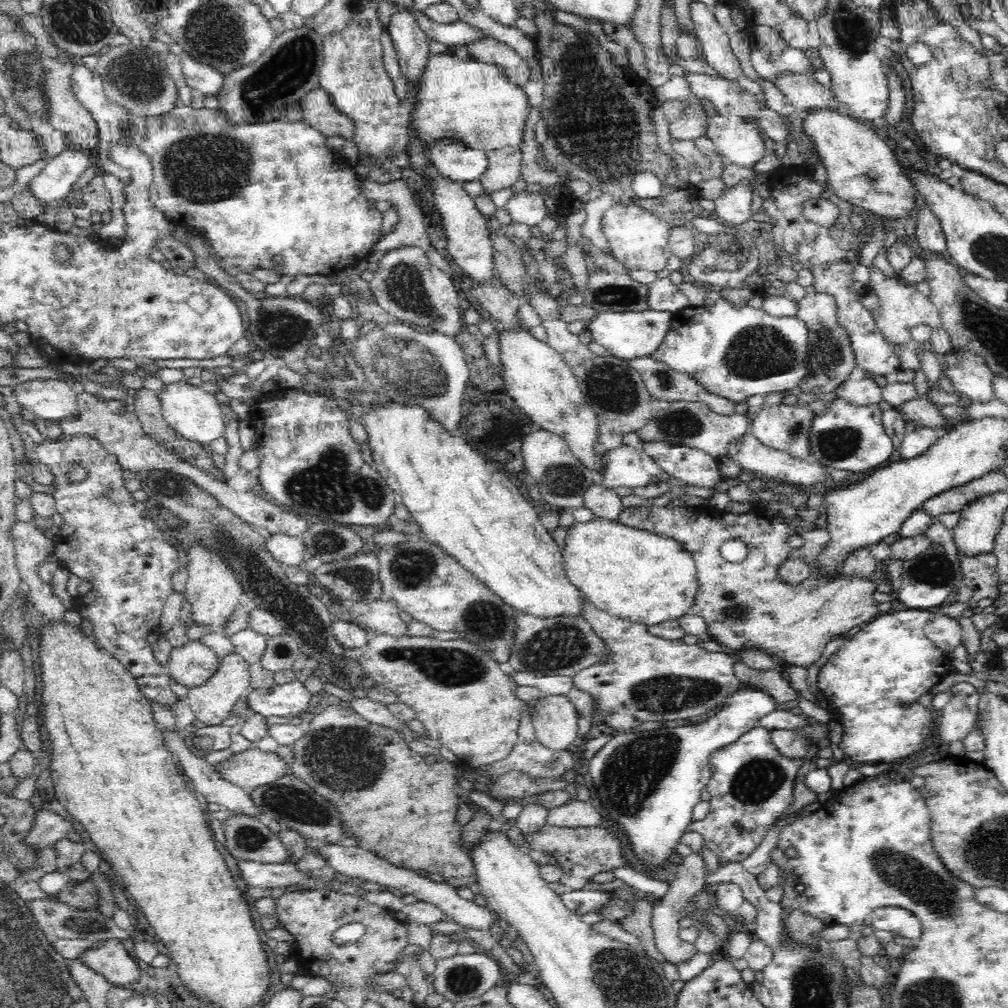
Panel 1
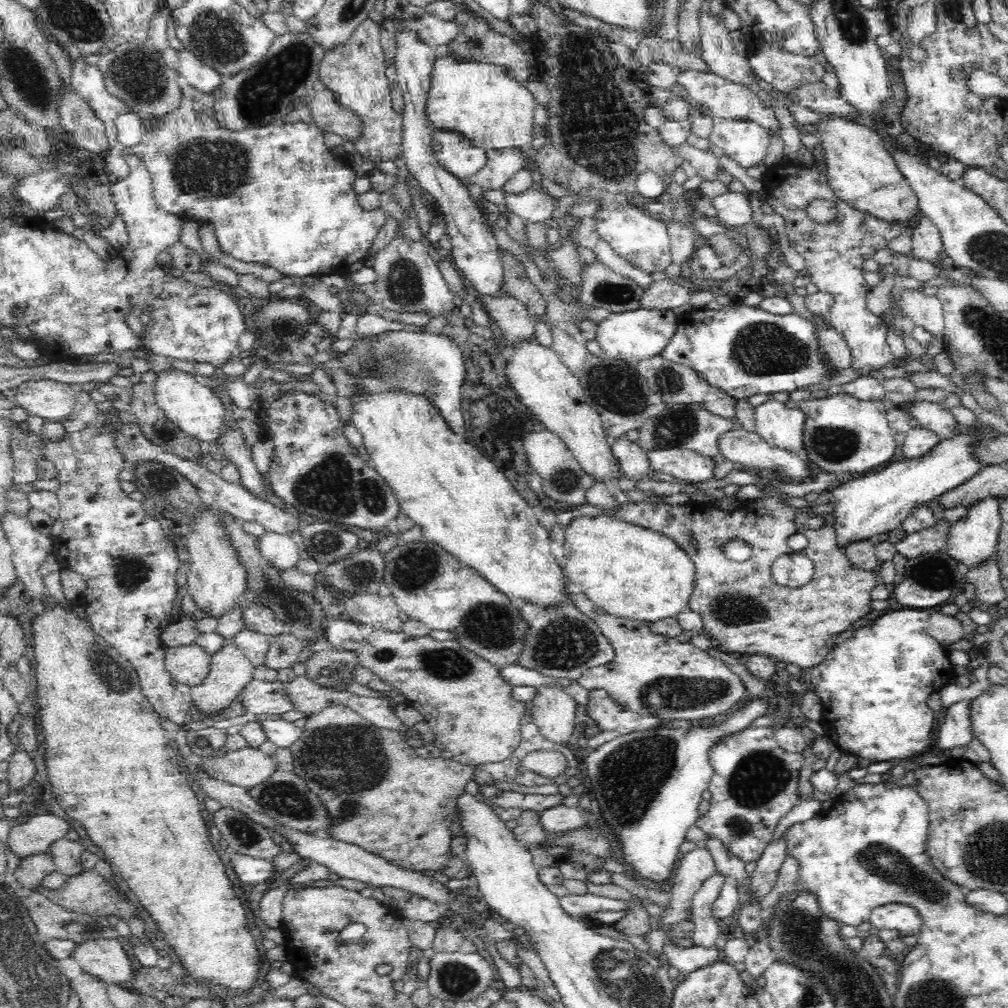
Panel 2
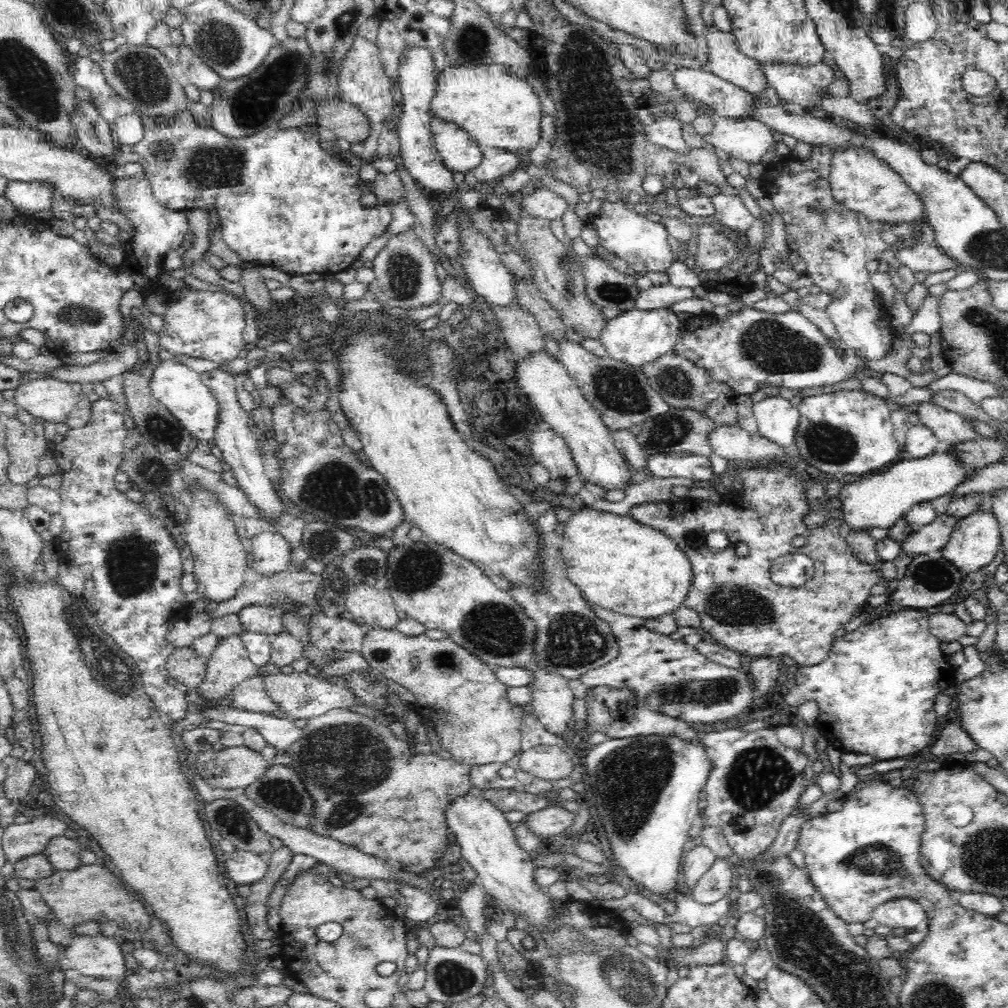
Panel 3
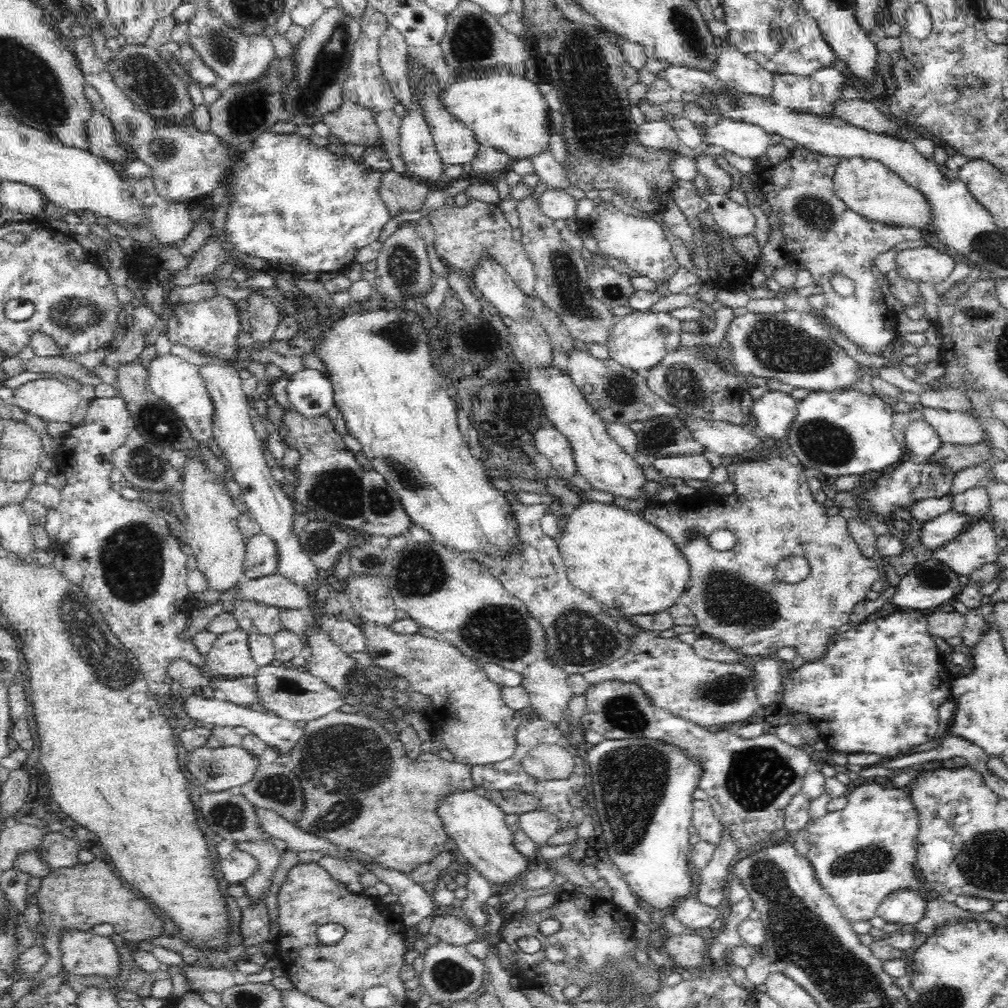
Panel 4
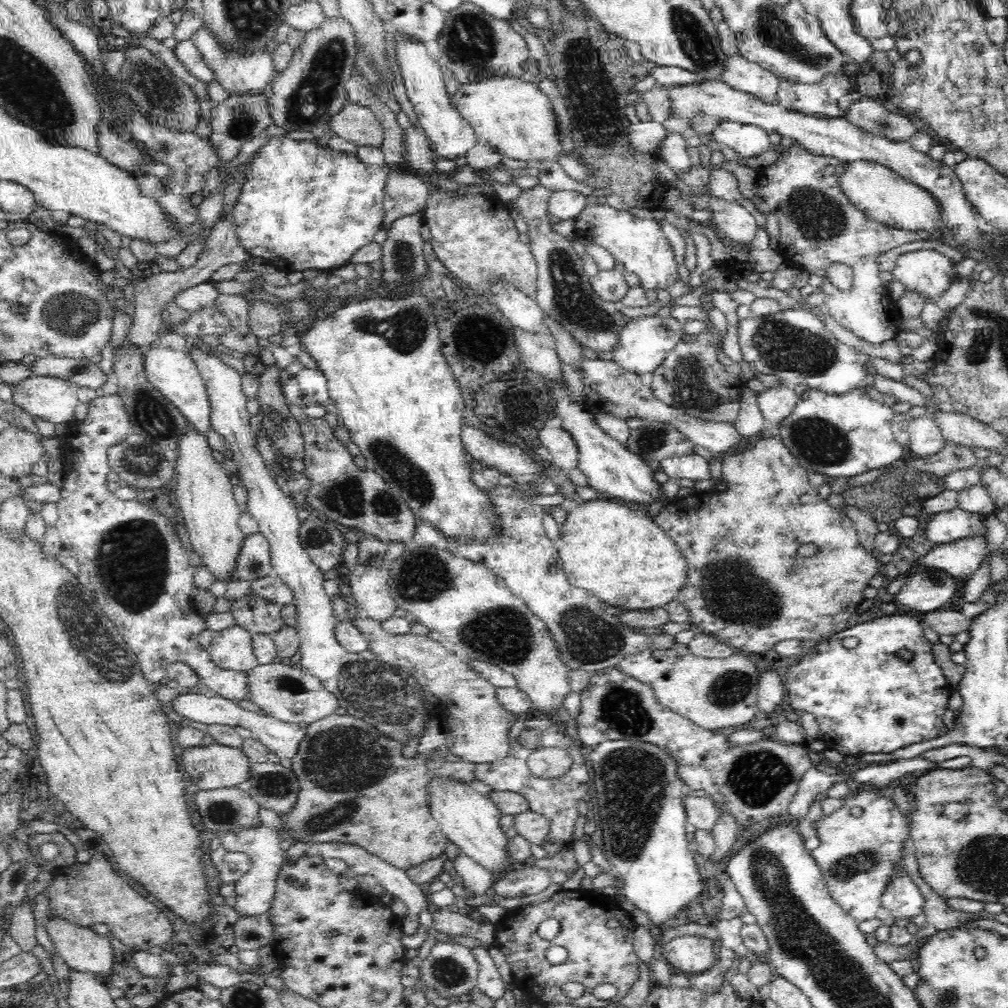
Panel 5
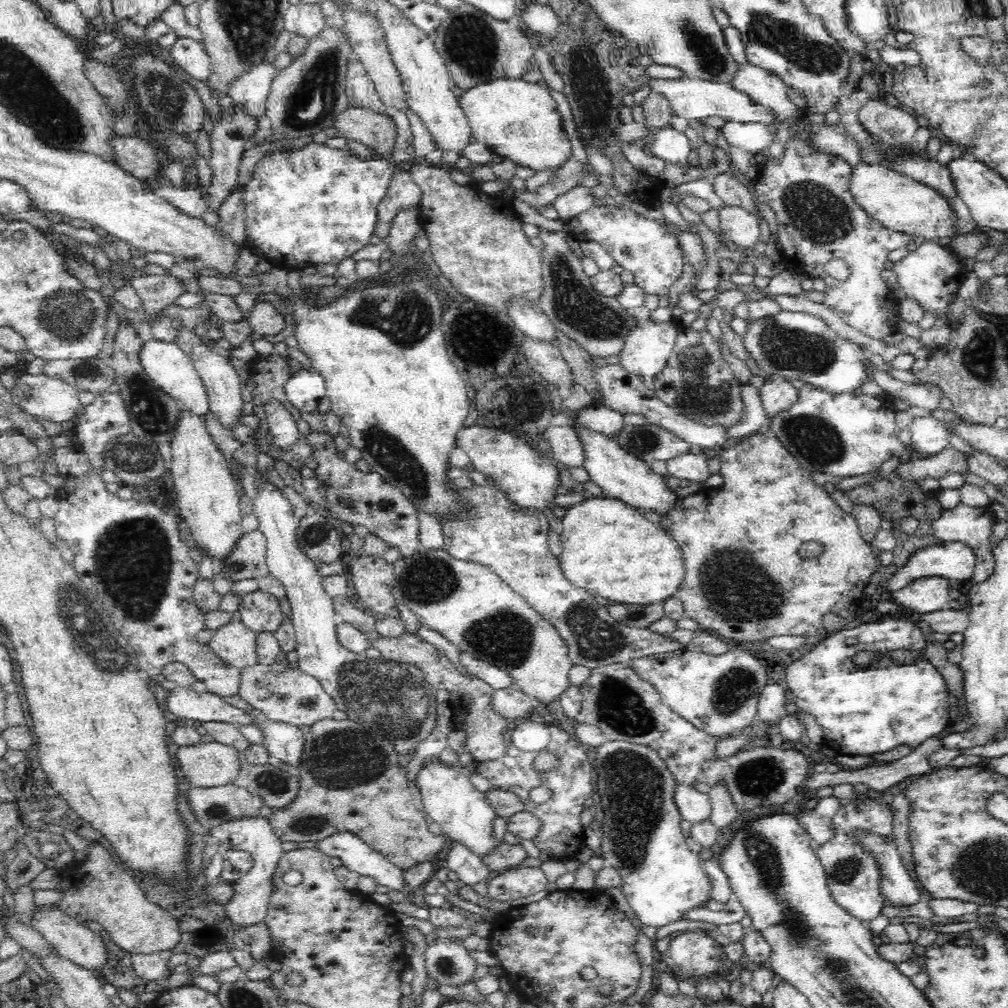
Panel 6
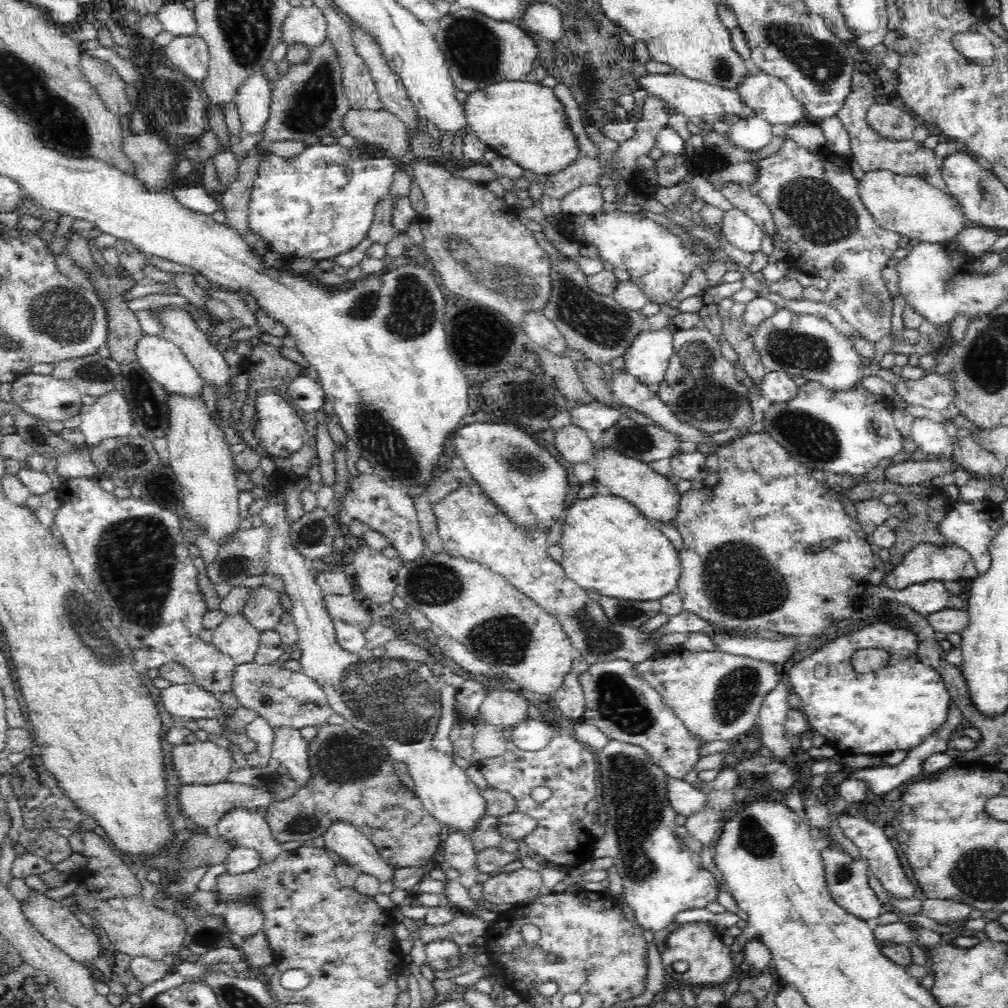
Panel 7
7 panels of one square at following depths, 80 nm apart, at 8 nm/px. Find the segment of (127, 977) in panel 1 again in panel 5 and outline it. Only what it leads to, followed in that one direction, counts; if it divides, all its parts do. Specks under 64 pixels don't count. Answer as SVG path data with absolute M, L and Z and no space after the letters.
M54 917L49 918L50 920L45 925L49 939L56 945L55 948L60 958L64 960L64 964L70 971L105 978L114 975L114 948L106 936L98 936L96 932L78 927L68 921L54 919Z

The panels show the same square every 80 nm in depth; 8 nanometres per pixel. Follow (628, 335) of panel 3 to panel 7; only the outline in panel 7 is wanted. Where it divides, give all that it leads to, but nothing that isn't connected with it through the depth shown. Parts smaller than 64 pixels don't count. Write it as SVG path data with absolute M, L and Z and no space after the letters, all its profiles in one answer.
M668 325L660 330L646 328L638 331L625 348L623 355L625 371L638 381L659 384L673 351L673 333Z

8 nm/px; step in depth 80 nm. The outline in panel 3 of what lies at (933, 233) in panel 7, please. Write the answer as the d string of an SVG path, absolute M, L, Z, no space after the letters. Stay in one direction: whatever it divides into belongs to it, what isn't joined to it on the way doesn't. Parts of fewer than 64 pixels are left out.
M850 143L845 147L831 148L829 181L834 198L848 209L865 214L875 222L890 224L925 220L921 198L905 182L890 163L878 157L866 145Z

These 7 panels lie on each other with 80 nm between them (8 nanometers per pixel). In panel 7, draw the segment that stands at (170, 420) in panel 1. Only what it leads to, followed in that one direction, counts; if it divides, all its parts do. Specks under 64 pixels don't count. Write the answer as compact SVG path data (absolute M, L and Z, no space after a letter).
M144 334L136 346L136 356L140 366L152 377L158 384L162 385L169 394L177 394L184 398L202 399L202 390L204 390L203 378L199 372L190 363L187 356L172 341L161 335Z

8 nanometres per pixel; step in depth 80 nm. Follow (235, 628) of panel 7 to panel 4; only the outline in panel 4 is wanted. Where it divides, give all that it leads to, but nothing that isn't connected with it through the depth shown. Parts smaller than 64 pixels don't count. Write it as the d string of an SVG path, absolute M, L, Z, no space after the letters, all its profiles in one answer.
M238 629L218 636L207 654L205 668L209 679L218 678L220 681L255 677L259 666L252 658L247 633Z

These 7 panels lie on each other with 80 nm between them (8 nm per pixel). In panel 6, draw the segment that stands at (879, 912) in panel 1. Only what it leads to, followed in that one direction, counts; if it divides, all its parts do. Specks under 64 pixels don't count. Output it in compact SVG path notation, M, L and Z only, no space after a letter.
M858 833L858 839L868 851L872 851L882 867L881 893L884 900L894 908L910 908L920 902L920 888L910 876L896 845L884 842L869 833Z

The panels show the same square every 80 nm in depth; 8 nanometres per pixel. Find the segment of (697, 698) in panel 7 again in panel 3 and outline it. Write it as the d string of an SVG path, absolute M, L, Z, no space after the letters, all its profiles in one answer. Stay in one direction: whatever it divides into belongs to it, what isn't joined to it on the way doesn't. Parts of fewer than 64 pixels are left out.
M585 598L584 602L596 617L604 624L607 624L611 636L615 638L619 646L618 656L613 661L607 662L604 666L594 667L592 670L587 670L584 674L581 674L579 679L586 688L592 689L598 686L606 686L610 690L620 691L620 693L628 691L632 695L635 707L640 710L653 710L685 723L700 722L705 726L717 720L723 721L734 718L751 710L754 688L748 673L722 666L708 659L698 651L698 647L688 645L682 639L670 638L670 636L648 629L644 625L646 624L644 619L616 614Z

